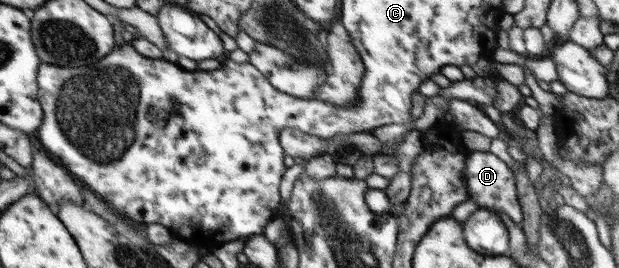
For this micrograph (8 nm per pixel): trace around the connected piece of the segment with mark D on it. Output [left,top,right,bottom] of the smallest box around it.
[464,152,523,224]

